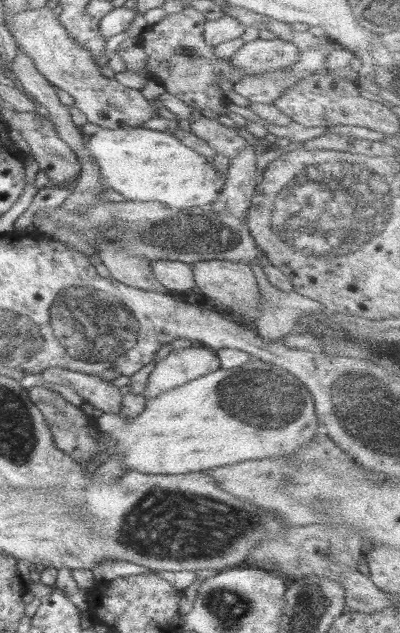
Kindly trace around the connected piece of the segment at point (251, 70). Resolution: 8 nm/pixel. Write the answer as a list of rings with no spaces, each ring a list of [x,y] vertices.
[[[258,38],[244,43],[228,60],[240,74],[258,75],[289,68],[298,58],[299,50],[294,43]]]

